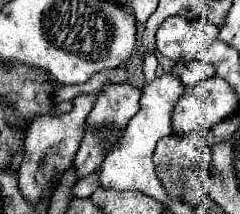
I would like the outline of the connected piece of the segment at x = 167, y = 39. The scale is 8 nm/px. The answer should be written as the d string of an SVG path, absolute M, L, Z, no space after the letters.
M169 16L155 34L155 46L157 50L171 60L181 58L183 40L189 32L189 20L183 20L181 16Z

